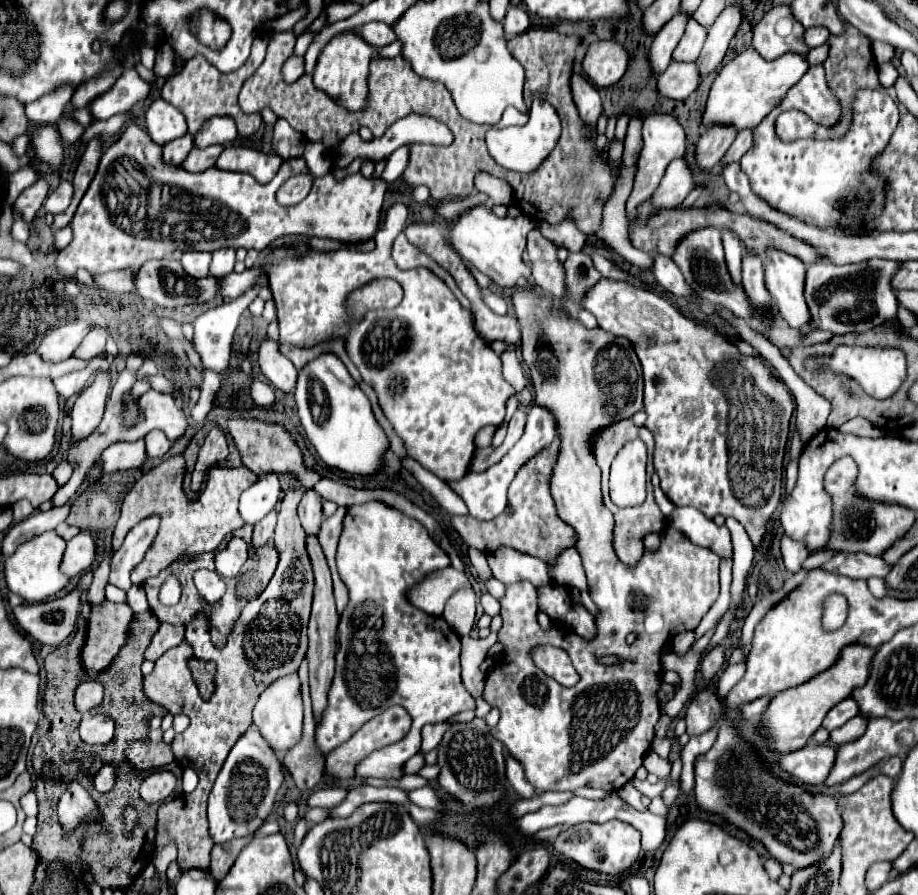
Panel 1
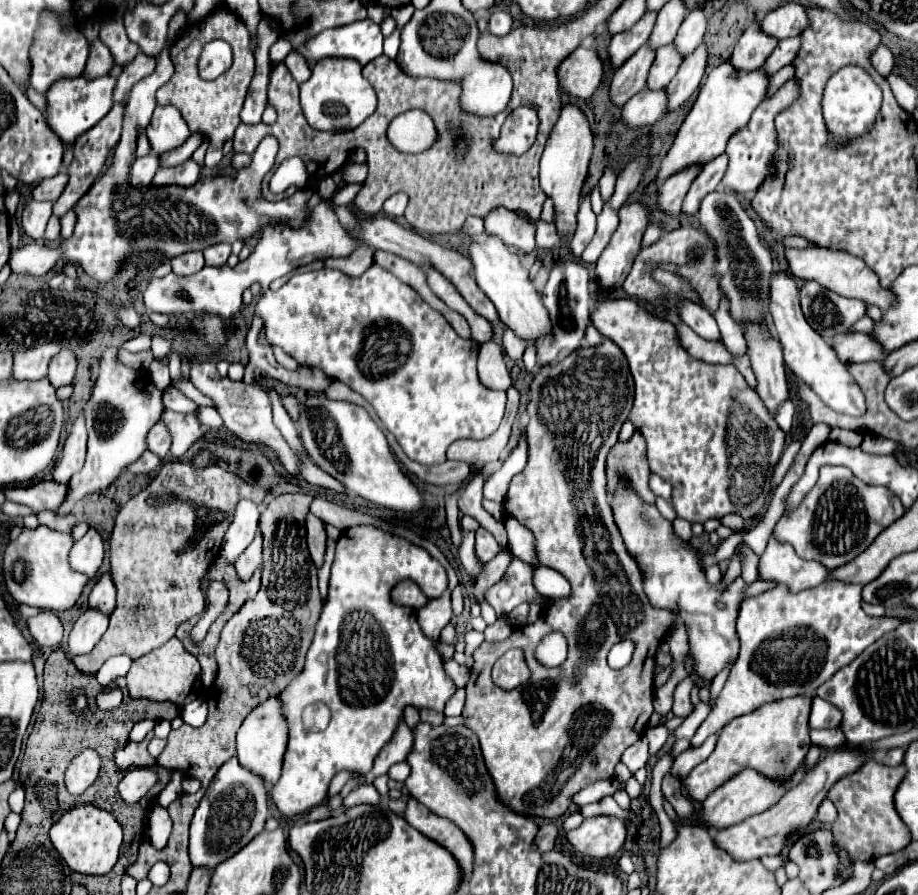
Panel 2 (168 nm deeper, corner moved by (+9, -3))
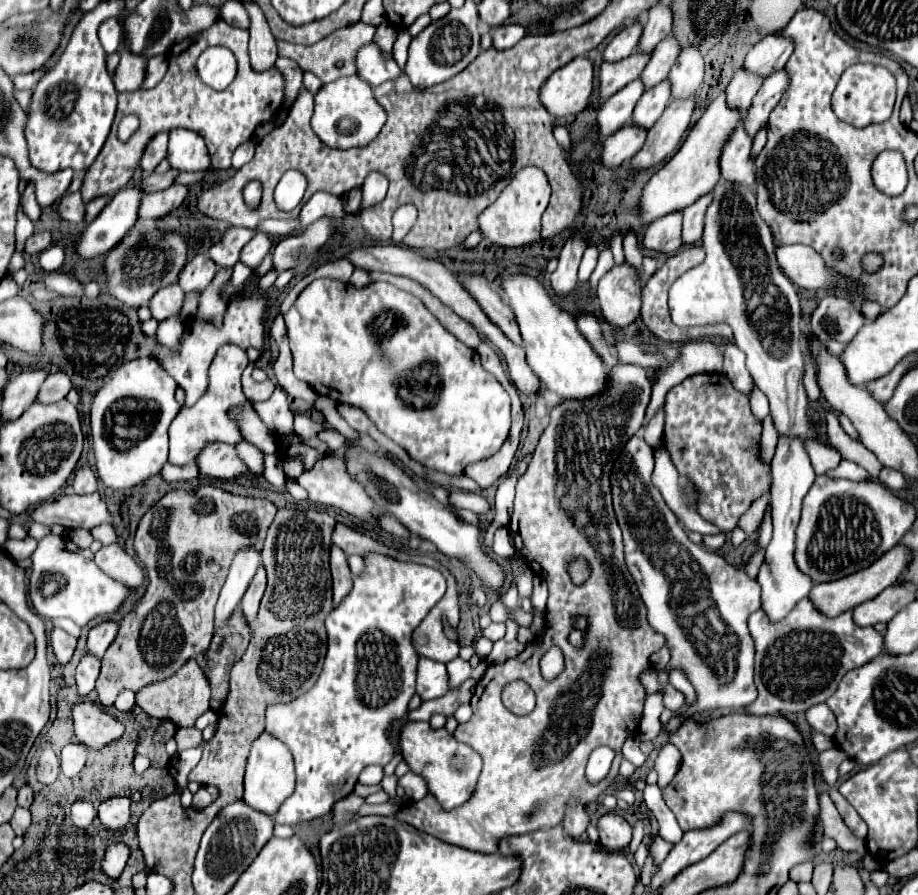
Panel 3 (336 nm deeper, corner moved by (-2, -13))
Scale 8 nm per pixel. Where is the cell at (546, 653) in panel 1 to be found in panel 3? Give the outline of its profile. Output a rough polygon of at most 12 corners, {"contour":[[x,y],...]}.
{"contour":[[522,680],[504,688],[502,702],[524,716],[534,710],[534,692]]}

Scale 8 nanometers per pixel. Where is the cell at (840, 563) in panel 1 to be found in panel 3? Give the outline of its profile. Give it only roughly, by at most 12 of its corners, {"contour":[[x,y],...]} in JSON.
{"contour":[[780,438],[770,486],[774,534],[756,578],[782,620],[814,586],[794,530],[816,474],[802,442]]}

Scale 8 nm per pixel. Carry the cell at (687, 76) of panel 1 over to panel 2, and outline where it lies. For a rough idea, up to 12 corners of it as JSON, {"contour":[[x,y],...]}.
{"contour":[[643,88],[623,106],[625,124],[647,126],[665,112],[667,92]]}

